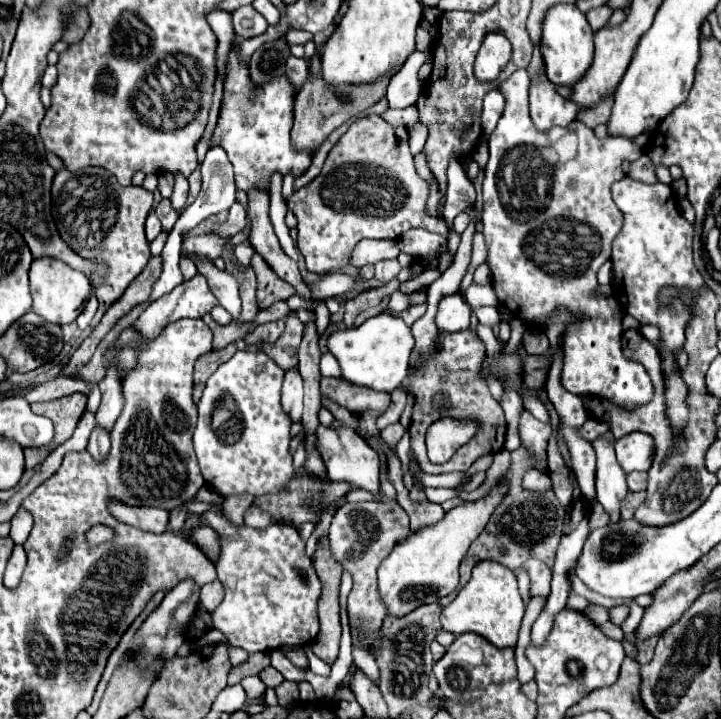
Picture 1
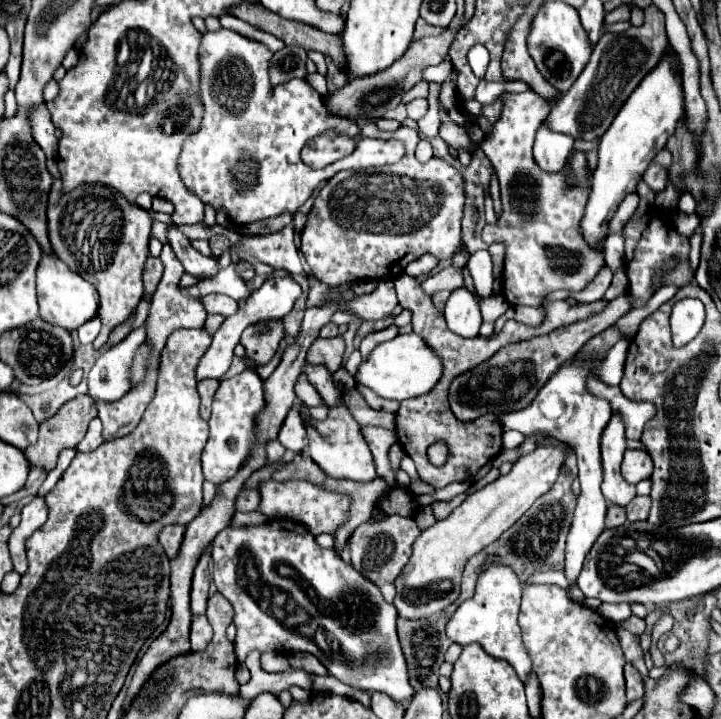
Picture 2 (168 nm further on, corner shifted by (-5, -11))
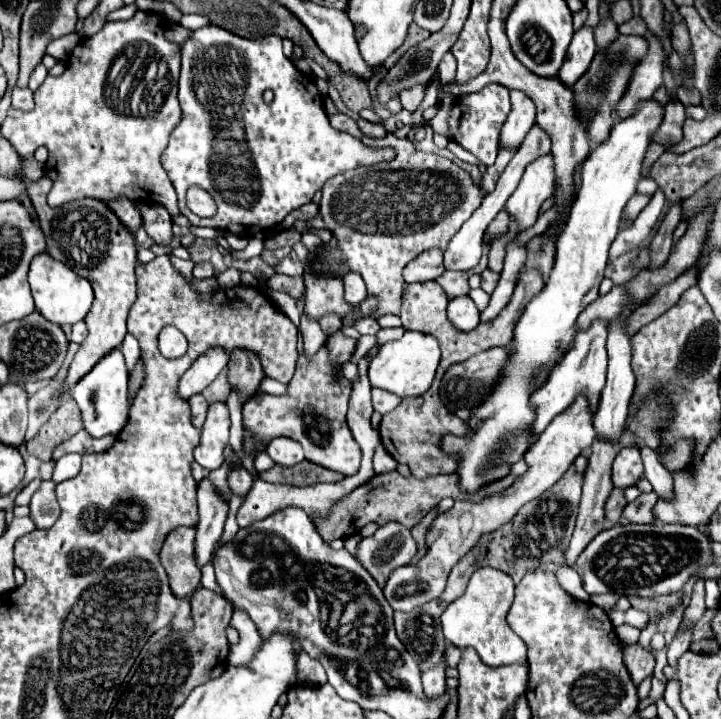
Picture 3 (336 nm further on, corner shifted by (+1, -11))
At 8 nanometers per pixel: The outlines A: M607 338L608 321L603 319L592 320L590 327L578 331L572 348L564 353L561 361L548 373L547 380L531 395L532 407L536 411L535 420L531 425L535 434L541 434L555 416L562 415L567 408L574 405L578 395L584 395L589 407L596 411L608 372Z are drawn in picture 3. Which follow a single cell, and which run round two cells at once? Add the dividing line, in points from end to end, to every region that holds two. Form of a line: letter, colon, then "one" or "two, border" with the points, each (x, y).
A: one

